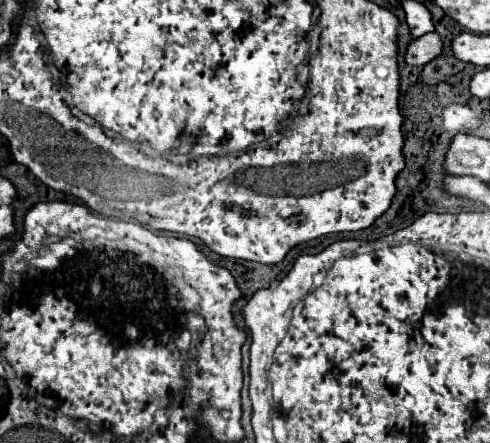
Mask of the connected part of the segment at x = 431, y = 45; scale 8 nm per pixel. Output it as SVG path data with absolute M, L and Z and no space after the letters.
M429 32L421 38L415 38L409 46L407 46L407 54L405 54L405 62L409 66L425 66L431 60L439 58L443 54L443 40L437 32Z

